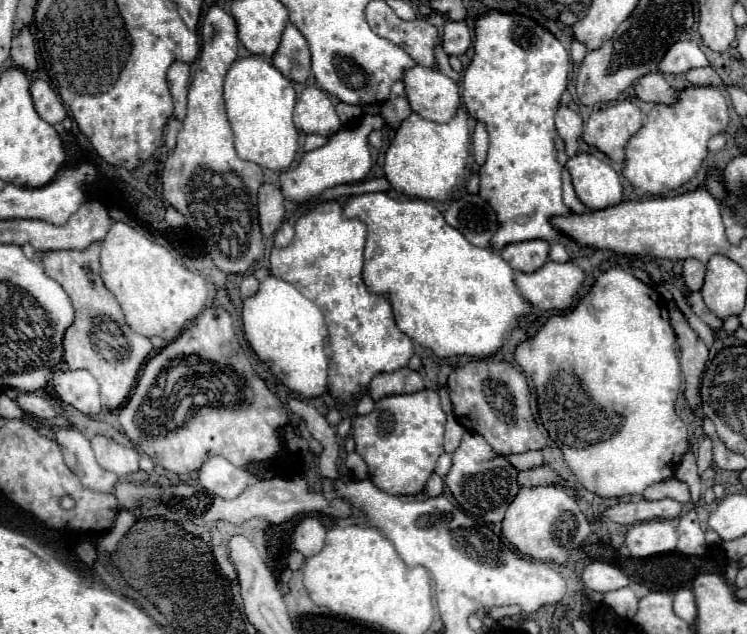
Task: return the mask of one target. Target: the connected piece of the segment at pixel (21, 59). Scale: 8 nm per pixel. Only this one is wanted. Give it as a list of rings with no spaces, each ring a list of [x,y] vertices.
[[[23,28],[15,38],[11,46],[11,58],[17,68],[25,72],[37,70],[37,54],[35,54],[35,42],[29,32],[29,28]]]

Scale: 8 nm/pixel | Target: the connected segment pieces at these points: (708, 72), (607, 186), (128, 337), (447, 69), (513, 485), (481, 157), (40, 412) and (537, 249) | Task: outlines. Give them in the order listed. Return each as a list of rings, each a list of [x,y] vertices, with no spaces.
[[[695,68],[695,70],[689,70],[687,74],[687,80],[693,84],[693,86],[717,86],[719,84],[719,76],[715,74],[713,68]]]
[[[577,154],[567,160],[577,198],[591,210],[617,206],[623,200],[623,184],[619,174],[593,154]]]
[[[99,244],[83,252],[43,252],[43,268],[49,278],[63,286],[75,308],[75,320],[63,336],[63,358],[67,366],[89,370],[101,384],[105,406],[111,410],[119,408],[137,382],[141,364],[151,354],[153,346],[149,338],[133,332],[125,324],[117,300],[105,290],[99,278]]]
[[[441,42],[435,48],[435,58],[438,69],[452,80],[458,82],[461,76],[451,68],[449,64],[449,56],[443,50]]]
[[[465,430],[463,440],[459,448],[453,454],[453,466],[449,474],[445,476],[445,484],[449,486],[455,500],[461,504],[461,508],[473,516],[479,516],[487,522],[501,522],[505,516],[505,510],[513,502],[513,498],[519,492],[517,484],[517,470],[515,466],[501,454],[497,454],[481,434]]]
[[[483,124],[475,126],[471,140],[473,140],[473,158],[479,166],[483,166],[485,158],[487,158],[487,130]]]
[[[23,392],[17,396],[17,406],[33,416],[39,418],[53,418],[57,414],[57,408],[53,406],[51,400],[41,396],[39,392]]]
[[[527,240],[519,244],[509,244],[499,250],[505,262],[519,272],[537,272],[549,256],[549,242],[545,240]]]

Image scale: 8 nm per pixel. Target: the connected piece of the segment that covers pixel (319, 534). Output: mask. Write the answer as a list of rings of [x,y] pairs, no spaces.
[[[305,518],[293,534],[293,546],[295,550],[299,550],[303,556],[313,556],[317,552],[323,550],[325,544],[325,534],[327,538],[327,530],[325,526],[317,520],[317,518]]]

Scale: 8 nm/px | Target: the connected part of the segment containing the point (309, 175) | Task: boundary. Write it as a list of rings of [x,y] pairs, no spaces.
[[[365,114],[365,116],[361,116],[361,120],[353,128],[343,126],[339,132],[335,132],[333,136],[327,138],[325,146],[307,152],[301,158],[297,168],[293,168],[289,172],[281,172],[281,190],[283,190],[285,198],[293,200],[293,202],[305,202],[311,196],[319,196],[327,188],[333,188],[339,184],[363,182],[373,166],[367,138],[373,130],[383,128],[383,126],[385,126],[385,122],[381,116]]]

